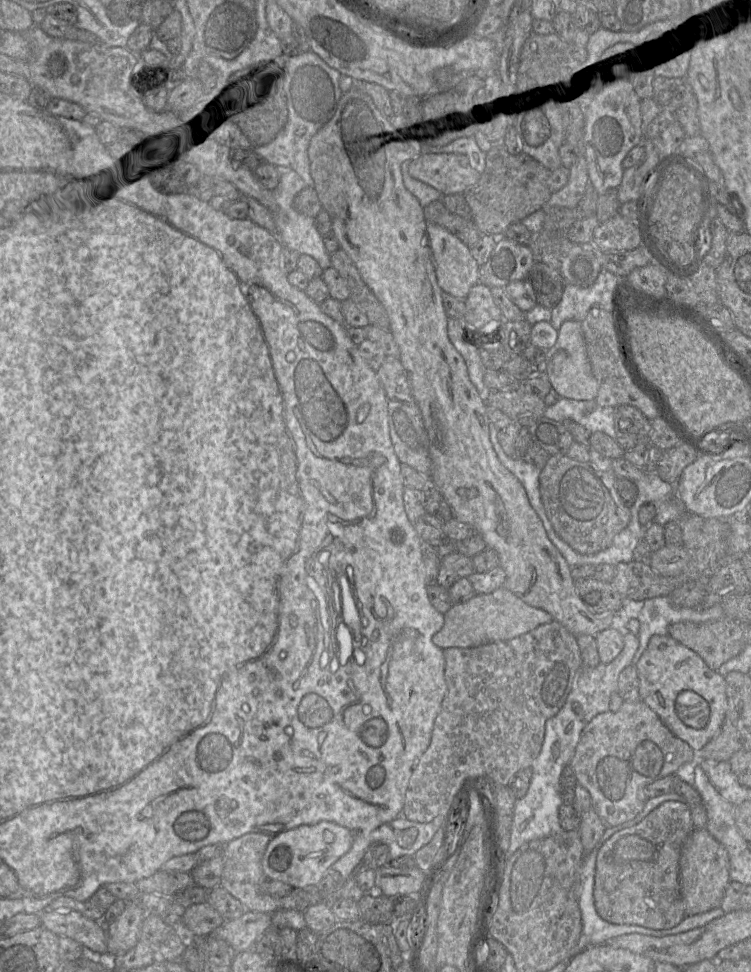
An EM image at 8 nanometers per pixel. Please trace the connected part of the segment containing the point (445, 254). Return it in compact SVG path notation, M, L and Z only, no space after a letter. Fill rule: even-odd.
M428 224L427 235L439 287L444 293L465 300L471 288L479 282L480 266L471 255L470 248L454 234L437 224Z

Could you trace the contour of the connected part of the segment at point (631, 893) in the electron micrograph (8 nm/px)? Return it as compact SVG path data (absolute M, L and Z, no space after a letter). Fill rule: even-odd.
M666 801L632 827L621 829L598 849L594 901L599 915L612 924L670 929L686 917L680 892L682 847L695 829L687 803Z

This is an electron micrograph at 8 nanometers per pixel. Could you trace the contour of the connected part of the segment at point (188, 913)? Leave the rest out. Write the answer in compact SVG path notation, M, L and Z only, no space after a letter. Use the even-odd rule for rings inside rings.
M207 903L191 905L183 910L182 923L196 936L209 936L225 920Z

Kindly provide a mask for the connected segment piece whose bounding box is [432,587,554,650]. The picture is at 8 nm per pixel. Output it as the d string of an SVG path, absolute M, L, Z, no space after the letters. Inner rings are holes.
M505 587L488 594L475 594L467 602L453 604L444 614L442 628L433 635L432 642L440 649L473 648L487 643L509 641L537 627L553 622L546 611L532 607Z

